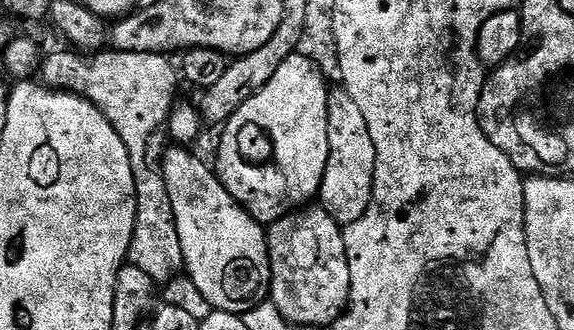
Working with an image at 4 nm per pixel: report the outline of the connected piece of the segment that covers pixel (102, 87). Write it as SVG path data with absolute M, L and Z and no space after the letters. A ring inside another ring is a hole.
M106 49L91 57L75 50L56 51L52 56L45 58L42 63L43 82L49 88L70 91L74 95L80 95L95 104L105 117L118 129L118 135L122 141L126 141L126 147L132 158L132 168L136 177L136 195L138 196L138 221L134 241L128 250L128 263L131 266L150 273L150 277L158 285L163 285L177 278L184 270L184 253L182 241L178 237L178 225L174 205L170 199L170 193L166 189L166 181L159 170L152 168L148 160L148 150L152 147L152 134L167 124L173 110L172 102L176 99L176 75L178 79L178 67L173 60L166 55L158 53L130 53L129 51L114 51Z

